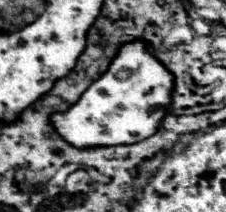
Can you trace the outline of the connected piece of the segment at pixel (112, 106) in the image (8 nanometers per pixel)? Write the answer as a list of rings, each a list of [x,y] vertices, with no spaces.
[[[144,39],[124,43],[110,67],[96,79],[76,105],[66,113],[54,113],[54,129],[74,147],[138,143],[158,131],[172,103],[174,75],[152,53]]]

